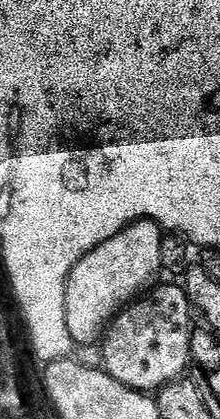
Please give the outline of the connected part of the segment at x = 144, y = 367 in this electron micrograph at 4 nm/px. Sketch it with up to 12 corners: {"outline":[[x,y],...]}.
{"outline":[[155,286],[106,328],[104,370],[157,393],[191,366],[185,286]]}

